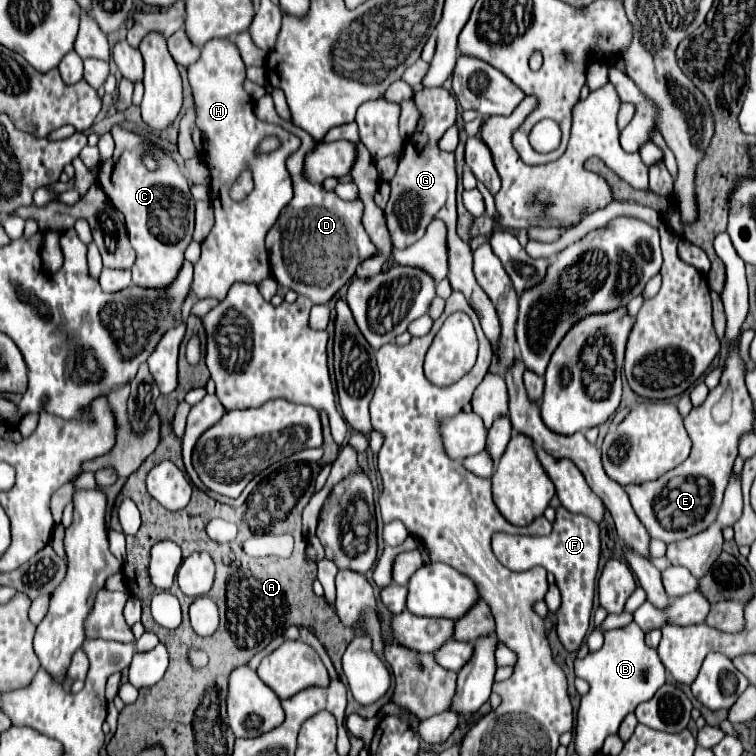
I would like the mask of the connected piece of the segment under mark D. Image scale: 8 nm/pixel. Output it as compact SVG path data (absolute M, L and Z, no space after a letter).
M270 96L258 98L254 102L254 112L260 120L278 124L302 140L300 148L286 161L294 190L290 202L290 226L278 226L278 238L266 238L272 276L282 286L310 298L314 304L326 304L348 280L352 280L356 266L368 256L376 254L374 244L362 228L364 206L360 204L360 200L344 202L334 192L326 192L320 184L310 184L308 180L304 180L304 156L308 150L312 150L314 140L302 128L280 118L274 110L274 102Z

